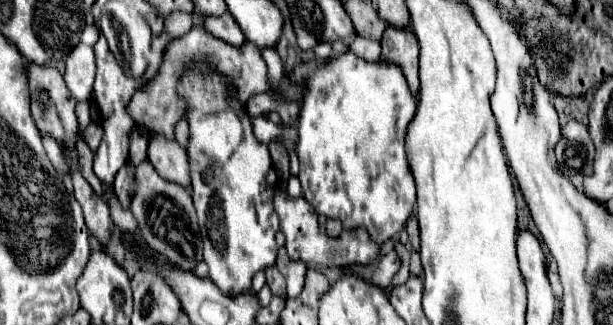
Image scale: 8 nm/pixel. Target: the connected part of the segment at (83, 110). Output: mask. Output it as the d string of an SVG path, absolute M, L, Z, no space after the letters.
M84 102L84 104L78 104L78 112L76 112L76 116L78 116L78 124L80 124L80 136L84 138L84 132L86 132L86 128L88 128L88 124L90 124L88 102Z

